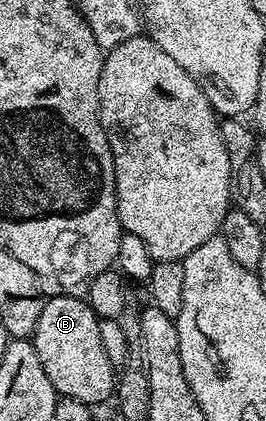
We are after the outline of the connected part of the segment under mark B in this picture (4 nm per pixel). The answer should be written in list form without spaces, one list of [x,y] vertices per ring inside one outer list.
[[[74,295],[45,298],[42,317],[38,317],[36,332],[30,338],[57,396],[89,405],[113,398],[118,375],[110,357],[106,357],[106,349],[102,349],[100,320],[83,298]]]

